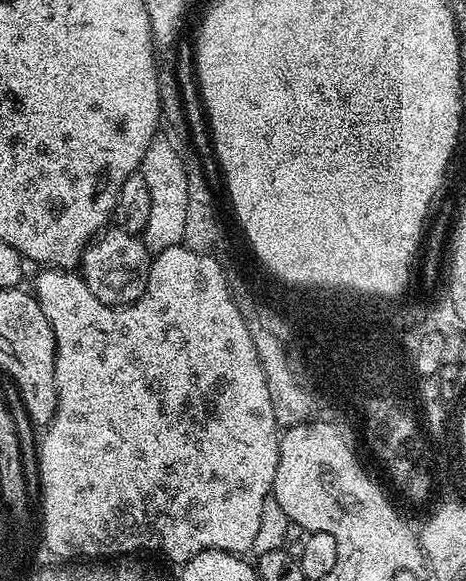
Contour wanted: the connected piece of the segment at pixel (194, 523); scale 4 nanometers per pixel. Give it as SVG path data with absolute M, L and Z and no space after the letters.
M167 248L151 260L145 293L126 307L110 307L97 301L97 297L89 293L82 274L74 270L43 269L40 272L33 294L55 338L57 409L37 446L39 453L47 453L47 467L53 467L53 503L73 505L73 541L83 549L83 557L131 557L134 551L160 551L176 565L184 565L203 550L229 551L238 556L247 550L250 552L260 528L263 505L272 494L271 486L277 477L281 428L274 419L262 365L255 363L250 339L235 307L231 306L218 267L203 256Z

